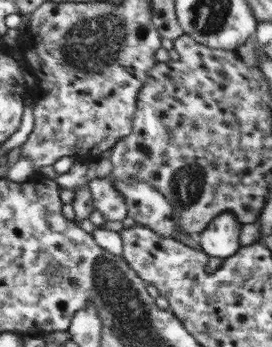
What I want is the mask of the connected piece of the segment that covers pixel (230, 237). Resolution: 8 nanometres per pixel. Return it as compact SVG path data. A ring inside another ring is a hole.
M227 212L213 221L198 239L208 255L224 260L234 257L244 248L242 234L243 223L235 214Z

